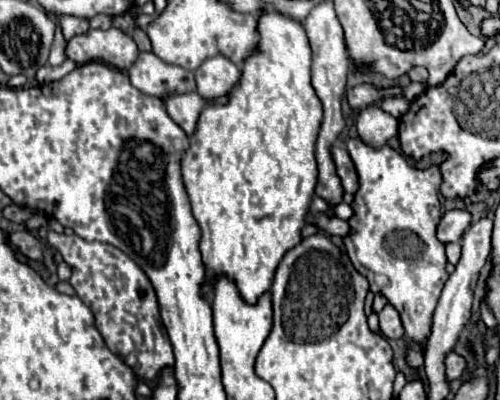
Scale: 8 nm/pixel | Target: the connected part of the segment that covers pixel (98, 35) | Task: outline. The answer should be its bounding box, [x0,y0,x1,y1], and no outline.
[66,29,138,69]

